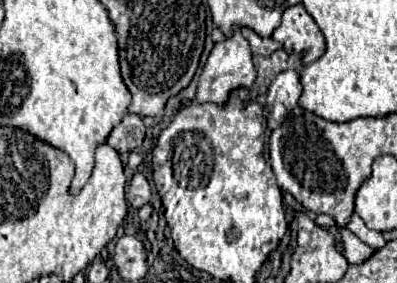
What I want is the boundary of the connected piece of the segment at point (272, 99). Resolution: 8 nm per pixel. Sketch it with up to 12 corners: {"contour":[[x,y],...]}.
{"contour":[[282,71],[270,85],[266,105],[282,103],[286,111],[302,95],[300,75]]}

